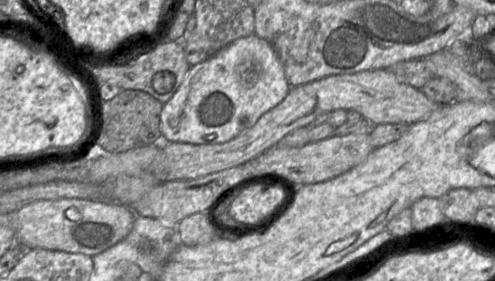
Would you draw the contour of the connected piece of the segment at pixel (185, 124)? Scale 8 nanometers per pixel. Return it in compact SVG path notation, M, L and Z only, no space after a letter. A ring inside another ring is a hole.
M253 34L237 39L205 61L191 66L183 83L163 106L160 130L169 142L220 144L228 142L254 126L259 118L276 107L291 89L284 66L268 41Z

